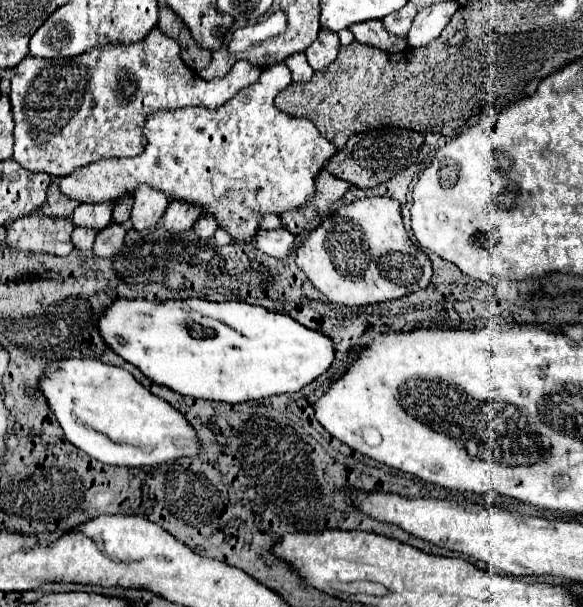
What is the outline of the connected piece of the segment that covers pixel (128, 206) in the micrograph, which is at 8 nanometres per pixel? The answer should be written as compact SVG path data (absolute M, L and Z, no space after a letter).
M124 196L124 198L118 200L116 206L114 206L114 222L118 222L118 224L128 222L130 210L132 210L132 196Z

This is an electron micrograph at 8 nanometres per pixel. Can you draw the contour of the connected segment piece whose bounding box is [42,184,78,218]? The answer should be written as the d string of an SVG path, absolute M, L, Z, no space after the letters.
M56 184L50 186L48 190L48 202L42 206L42 214L46 216L54 216L54 218L70 218L70 212L74 212L74 208L78 206L78 202L68 200Z

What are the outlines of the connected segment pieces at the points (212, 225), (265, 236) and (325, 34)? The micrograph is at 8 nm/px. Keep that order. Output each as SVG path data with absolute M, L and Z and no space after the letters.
M200 216L198 222L194 224L194 232L196 232L196 236L202 238L202 240L212 238L214 232L216 232L216 228L218 228L218 224L216 224L214 218L210 218L210 216Z
M284 228L282 230L260 230L254 240L254 246L268 256L286 258L296 248L296 236Z
M322 30L318 34L318 38L306 48L306 58L308 58L308 64L314 68L314 70L320 70L320 68L326 68L330 62L336 60L338 56L338 50L340 50L340 40L338 40L338 34L330 32L330 30Z

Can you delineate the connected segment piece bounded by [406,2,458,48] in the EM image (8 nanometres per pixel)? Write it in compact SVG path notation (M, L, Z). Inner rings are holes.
M444 2L444 4L434 4L434 6L424 8L422 14L418 14L418 18L414 20L406 36L408 46L424 48L432 40L436 40L456 10L458 10L456 2Z

